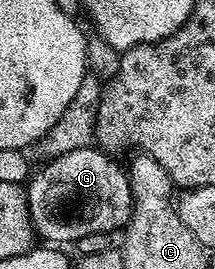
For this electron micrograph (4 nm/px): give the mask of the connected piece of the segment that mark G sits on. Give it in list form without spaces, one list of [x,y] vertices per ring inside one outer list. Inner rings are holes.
[[[99,147],[76,148],[75,151],[50,158],[45,165],[30,176],[26,186],[29,220],[34,232],[53,245],[74,244],[84,235],[115,233],[128,226],[133,216],[133,193],[130,191],[128,172],[113,161],[110,154]]]

